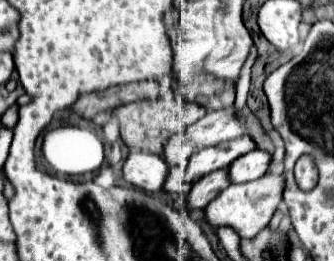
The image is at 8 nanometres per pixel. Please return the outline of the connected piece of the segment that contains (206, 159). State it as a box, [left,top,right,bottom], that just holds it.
[163,135,257,193]

